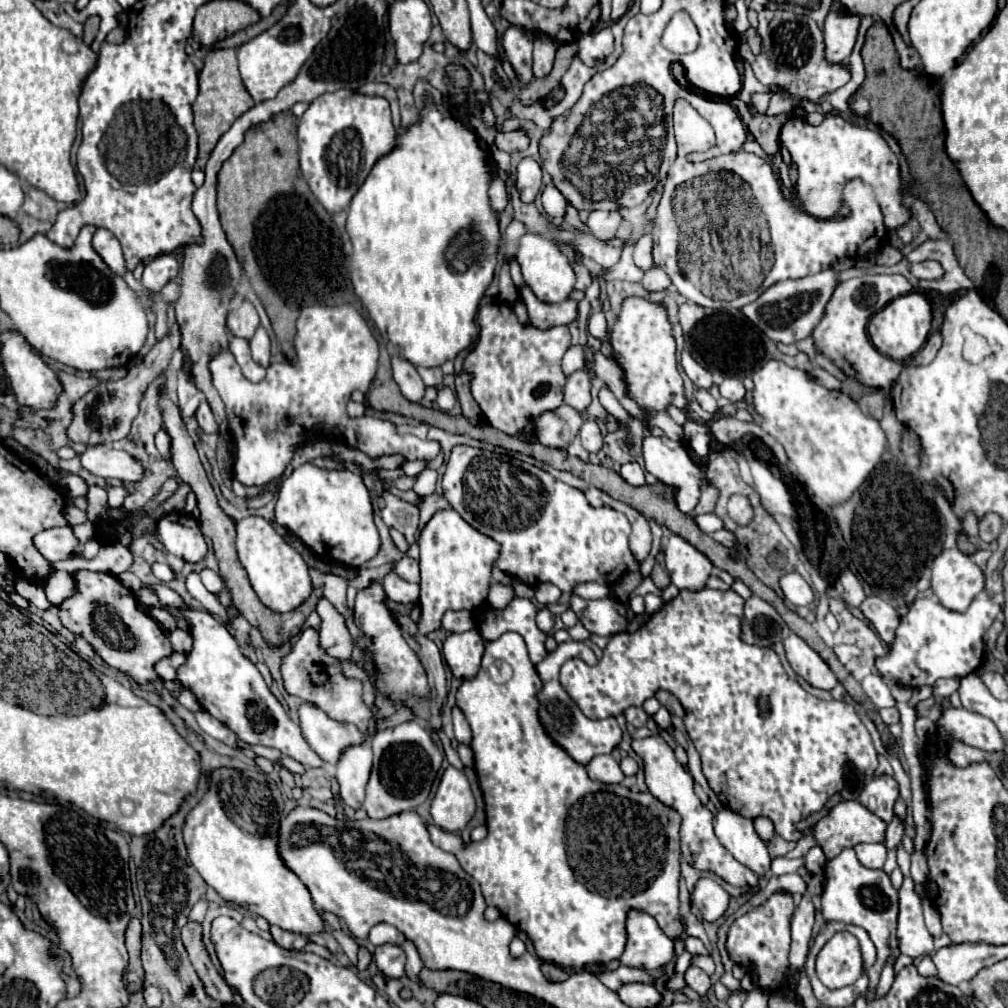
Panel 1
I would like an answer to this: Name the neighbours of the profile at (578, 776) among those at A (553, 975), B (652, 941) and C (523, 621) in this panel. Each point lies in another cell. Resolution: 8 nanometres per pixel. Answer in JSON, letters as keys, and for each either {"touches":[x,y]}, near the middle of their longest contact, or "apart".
{"A":{"touches":[556,964]},"B":{"touches":[651,917]},"C":{"touches":[523,641]}}

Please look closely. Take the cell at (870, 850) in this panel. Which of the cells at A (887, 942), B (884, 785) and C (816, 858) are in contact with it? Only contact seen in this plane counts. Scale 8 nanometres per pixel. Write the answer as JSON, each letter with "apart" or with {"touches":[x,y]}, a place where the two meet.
{"A":{"touches":[861,863]},"B":"apart","C":"apart"}

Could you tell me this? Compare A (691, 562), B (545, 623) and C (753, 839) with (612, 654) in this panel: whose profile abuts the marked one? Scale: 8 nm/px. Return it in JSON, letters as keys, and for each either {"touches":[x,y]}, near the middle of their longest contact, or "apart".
{"A":{"touches":[693,590]},"B":"apart","C":{"touches":[739,813]}}

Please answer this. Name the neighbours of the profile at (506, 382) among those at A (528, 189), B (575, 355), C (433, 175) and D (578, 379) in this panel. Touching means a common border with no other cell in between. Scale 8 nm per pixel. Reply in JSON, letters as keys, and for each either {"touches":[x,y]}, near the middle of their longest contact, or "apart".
{"A":"apart","B":{"touches":[560,362]},"C":{"touches":[478,327]},"D":{"touches":[562,389]}}

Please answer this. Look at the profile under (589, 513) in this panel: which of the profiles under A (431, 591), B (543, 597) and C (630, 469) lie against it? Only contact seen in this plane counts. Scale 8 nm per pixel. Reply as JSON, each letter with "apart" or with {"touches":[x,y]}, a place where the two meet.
{"A":{"touches":[478,531]},"B":{"touches":[553,585]},"C":"apart"}

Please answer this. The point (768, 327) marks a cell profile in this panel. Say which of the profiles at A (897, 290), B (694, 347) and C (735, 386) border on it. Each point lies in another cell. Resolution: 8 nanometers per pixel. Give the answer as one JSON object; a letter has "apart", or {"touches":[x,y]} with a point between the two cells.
{"A":{"touches":[825,308]},"B":{"touches":[758,327]},"C":"apart"}

